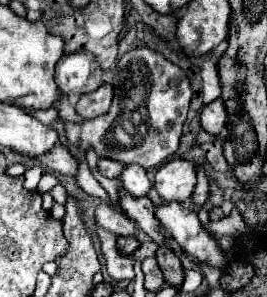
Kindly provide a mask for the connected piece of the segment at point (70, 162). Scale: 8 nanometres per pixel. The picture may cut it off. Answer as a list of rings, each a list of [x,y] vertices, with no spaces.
[[[57,143],[57,147],[51,149],[51,155],[43,155],[41,163],[51,171],[75,177],[77,175],[77,159],[73,159],[73,157],[75,155],[71,151],[67,151],[67,147]]]

